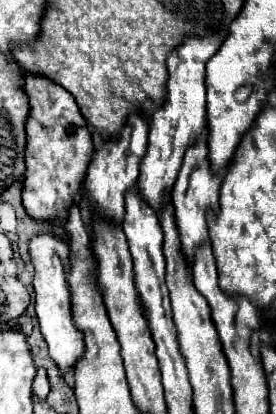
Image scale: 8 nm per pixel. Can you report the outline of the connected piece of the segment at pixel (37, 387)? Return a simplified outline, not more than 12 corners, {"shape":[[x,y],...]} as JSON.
{"shape":[[37,368],[33,380],[33,394],[49,394],[49,378],[45,368]]}

